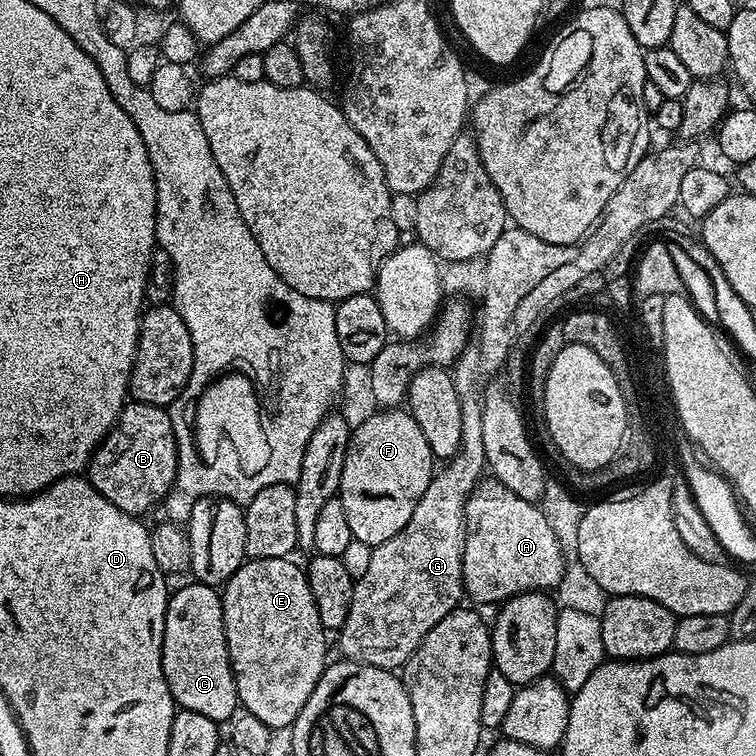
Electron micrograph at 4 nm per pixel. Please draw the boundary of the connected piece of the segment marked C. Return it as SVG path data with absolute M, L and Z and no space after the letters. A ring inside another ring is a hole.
M191 582L185 588L171 593L166 606L166 630L162 642L162 670L170 686L170 694L183 710L194 710L194 714L206 714L206 718L226 722L237 708L236 683L224 629L224 601L213 585Z

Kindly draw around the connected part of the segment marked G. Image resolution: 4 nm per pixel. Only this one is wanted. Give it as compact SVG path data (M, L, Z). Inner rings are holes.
M476 346L465 348L456 363L451 365L454 390L458 390L460 409L462 410L462 438L460 450L443 465L444 468L433 475L426 494L418 498L410 522L386 542L375 545L372 549L370 567L362 578L355 580L354 594L350 602L350 614L338 630L340 636L339 655L345 660L359 664L369 664L389 670L399 669L418 650L422 638L446 618L446 614L458 607L465 599L464 579L462 578L462 554L464 553L464 503L486 472L486 446L482 446L482 373L480 371L480 349Z

